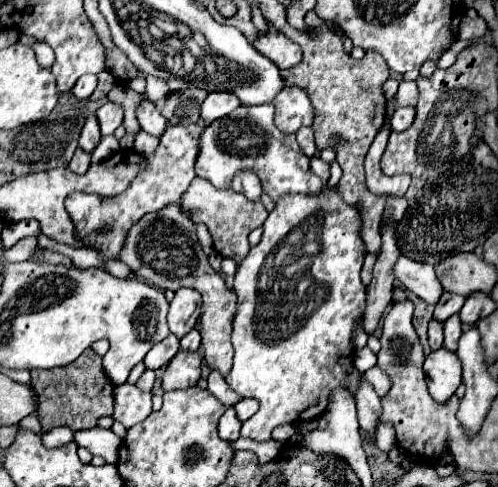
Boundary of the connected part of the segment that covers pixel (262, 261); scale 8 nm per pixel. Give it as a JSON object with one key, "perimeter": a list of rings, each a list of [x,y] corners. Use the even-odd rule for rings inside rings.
{"perimeter":[[[329,189],[323,195],[317,197],[307,197],[307,195],[287,195],[287,199],[279,199],[279,203],[275,203],[273,211],[269,213],[267,221],[263,223],[263,237],[259,241],[257,247],[251,247],[249,255],[243,259],[243,263],[239,265],[237,273],[235,273],[235,293],[239,297],[239,309],[235,315],[235,325],[233,325],[233,347],[235,347],[235,361],[233,361],[233,369],[227,375],[227,383],[231,389],[235,389],[235,393],[239,393],[241,397],[253,397],[259,401],[259,411],[250,419],[242,424],[240,435],[255,439],[255,441],[269,441],[271,439],[271,431],[283,423],[299,423],[299,421],[307,421],[307,419],[315,419],[319,417],[327,403],[329,403],[329,395],[337,385],[347,385],[349,391],[353,393],[357,383],[359,383],[359,371],[351,369],[351,333],[353,333],[353,325],[355,321],[363,315],[365,311],[365,285],[361,283],[361,267],[363,267],[363,239],[361,239],[361,217],[359,211],[347,203],[343,203],[343,199],[339,197],[337,189]],[[309,221],[317,221],[317,229],[315,229],[315,239],[309,241],[307,233],[309,233]]]}

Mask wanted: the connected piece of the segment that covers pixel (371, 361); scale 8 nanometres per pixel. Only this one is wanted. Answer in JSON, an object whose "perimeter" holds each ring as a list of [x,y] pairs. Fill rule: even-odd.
{"perimeter":[[[365,346],[361,350],[355,351],[353,363],[359,371],[366,371],[376,365],[377,356],[368,346]]]}

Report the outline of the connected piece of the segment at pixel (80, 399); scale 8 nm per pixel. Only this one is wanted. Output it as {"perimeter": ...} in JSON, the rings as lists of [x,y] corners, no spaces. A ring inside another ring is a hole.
{"perimeter":[[[93,349],[83,351],[73,363],[57,369],[35,369],[31,371],[31,385],[39,397],[39,419],[41,431],[47,433],[53,427],[67,425],[73,431],[97,427],[97,419],[113,413],[113,385],[105,377],[101,367],[101,355]]]}

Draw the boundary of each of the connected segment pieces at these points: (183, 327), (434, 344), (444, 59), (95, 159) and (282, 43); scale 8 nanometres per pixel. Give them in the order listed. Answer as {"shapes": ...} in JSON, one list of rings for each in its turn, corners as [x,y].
{"shapes":[[[[193,289],[175,291],[175,297],[169,303],[167,313],[169,331],[179,339],[185,337],[195,327],[199,315],[201,315],[201,295]]],[[[435,319],[429,323],[429,347],[431,351],[443,347],[443,325]]],[[[457,41],[456,44],[451,45],[450,49],[445,52],[438,60],[437,67],[439,69],[447,69],[456,61],[457,54],[469,45],[469,41]]],[[[113,135],[111,137],[103,137],[101,143],[95,147],[95,151],[91,153],[91,163],[101,163],[109,155],[113,155],[115,151],[119,151],[119,141]]],[[[269,25],[267,35],[261,35],[253,45],[261,55],[267,55],[279,69],[287,69],[301,61],[301,47]]]]}

